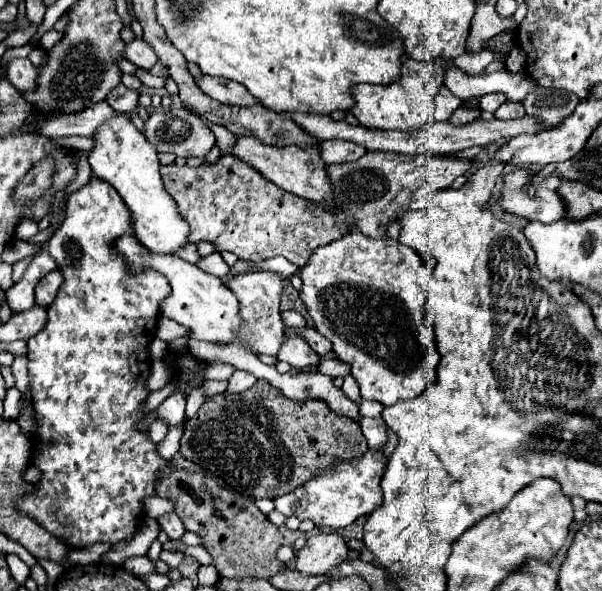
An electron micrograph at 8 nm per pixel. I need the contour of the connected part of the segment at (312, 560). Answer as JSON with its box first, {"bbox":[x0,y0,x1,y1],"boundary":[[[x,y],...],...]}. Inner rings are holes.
{"bbox":[296,533,348,575],"boundary":[[[320,533],[320,535],[314,535],[308,539],[306,547],[298,551],[296,555],[296,569],[302,573],[302,575],[324,575],[330,567],[342,563],[348,559],[348,545],[346,545],[346,539],[338,533]]]}

